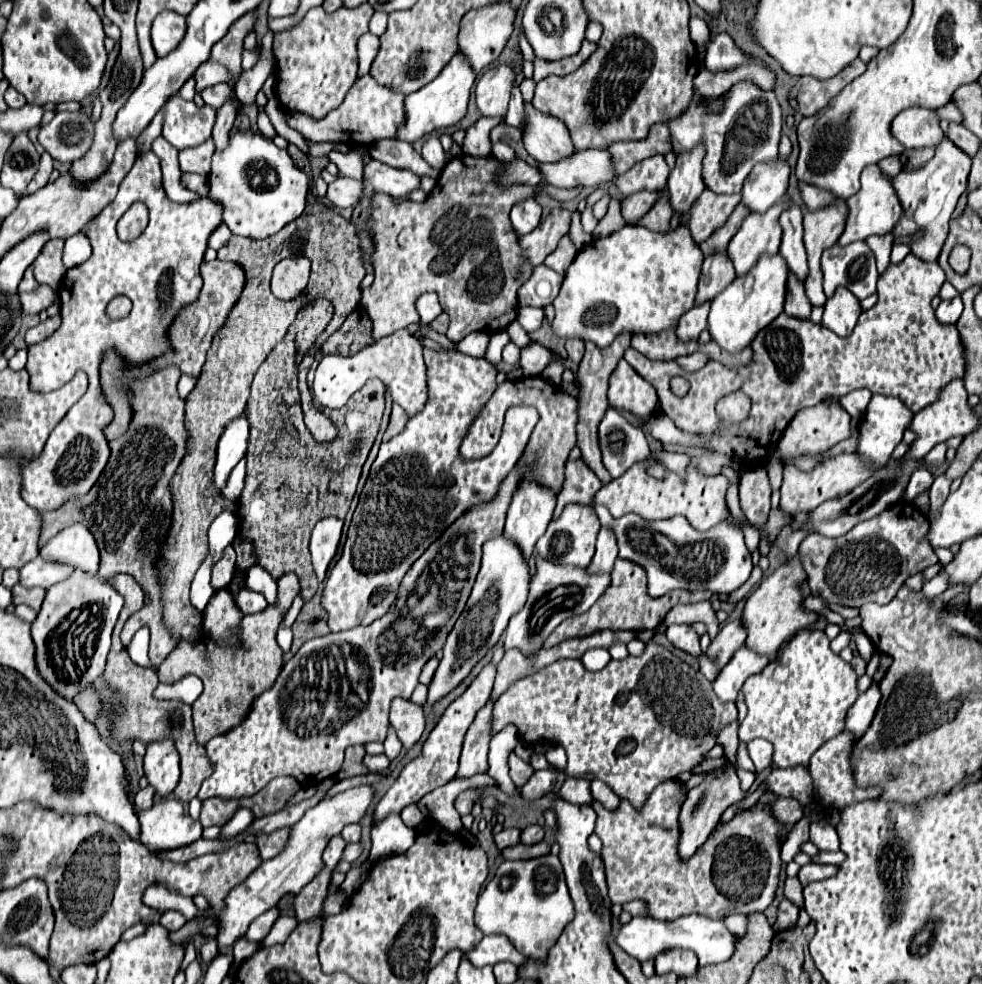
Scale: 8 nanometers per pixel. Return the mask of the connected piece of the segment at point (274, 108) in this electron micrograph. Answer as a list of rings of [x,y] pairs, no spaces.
[[[276,97],[268,100],[264,111],[269,116],[278,135],[284,137],[287,141],[291,141],[291,143],[297,143],[307,153],[306,139],[287,125],[285,111],[280,106]]]

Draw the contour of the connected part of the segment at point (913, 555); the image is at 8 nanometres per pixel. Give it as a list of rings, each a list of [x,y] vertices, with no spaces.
[[[897,501],[839,539],[809,533],[799,547],[799,559],[809,575],[811,593],[845,607],[861,607],[871,601],[879,605],[889,603],[907,577],[939,561],[927,541],[927,531],[929,519],[925,513],[909,501]]]

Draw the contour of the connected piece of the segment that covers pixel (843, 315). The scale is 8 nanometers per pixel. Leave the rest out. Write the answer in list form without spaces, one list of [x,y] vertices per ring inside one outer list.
[[[839,287],[835,291],[835,295],[829,297],[825,303],[823,327],[831,329],[839,337],[847,337],[847,335],[851,335],[853,327],[857,325],[861,311],[863,309],[859,305],[859,299],[855,299],[855,295],[849,289]]]

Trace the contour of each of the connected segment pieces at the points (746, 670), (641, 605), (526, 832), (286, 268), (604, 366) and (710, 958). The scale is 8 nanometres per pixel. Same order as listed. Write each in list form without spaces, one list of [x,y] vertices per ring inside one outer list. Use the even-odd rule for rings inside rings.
[[[741,647],[733,659],[721,669],[721,673],[717,675],[717,679],[713,681],[713,691],[715,695],[727,703],[727,701],[735,701],[739,695],[739,689],[743,685],[743,681],[753,675],[759,673],[763,669],[763,665],[767,665],[769,657],[757,655],[747,647]]]
[[[617,557],[615,561],[615,569],[611,571],[611,583],[605,589],[605,593],[599,597],[599,601],[583,615],[575,615],[567,621],[563,621],[559,627],[555,627],[555,631],[545,639],[545,647],[553,647],[557,643],[561,643],[563,639],[569,637],[585,637],[591,635],[599,629],[629,629],[629,631],[641,631],[641,629],[655,629],[663,617],[667,615],[667,611],[671,607],[675,607],[677,603],[697,603],[703,600],[709,600],[712,593],[708,591],[687,591],[685,589],[675,589],[669,591],[663,597],[651,597],[647,593],[647,571],[627,559]]]
[[[527,825],[527,827],[523,829],[521,843],[535,845],[535,843],[541,843],[541,841],[543,841],[543,827],[541,827],[541,825]]]
[[[307,257],[283,259],[275,265],[271,277],[271,291],[279,299],[295,299],[307,285],[311,261]]]
[[[621,333],[609,347],[603,347],[603,349],[597,347],[595,343],[587,341],[585,343],[585,355],[583,355],[583,359],[579,363],[579,369],[577,369],[577,381],[579,381],[579,395],[577,395],[577,415],[579,415],[579,421],[577,421],[577,445],[581,449],[583,459],[587,459],[587,465],[595,471],[595,475],[599,475],[601,483],[611,481],[611,475],[607,473],[607,469],[603,469],[603,463],[601,463],[599,441],[597,441],[597,425],[599,425],[599,417],[603,417],[605,409],[609,407],[609,403],[607,403],[607,381],[609,381],[609,375],[613,373],[615,365],[623,357],[623,353],[629,349],[629,341],[631,341],[629,333]]]
[[[687,915],[675,921],[659,921],[653,917],[633,917],[619,931],[617,943],[621,945],[621,949],[625,949],[629,955],[633,955],[639,961],[655,959],[657,955],[669,949],[689,949],[697,956],[698,965],[711,965],[711,963],[723,963],[733,955],[735,935],[731,935],[721,921],[713,921],[703,915]]]

